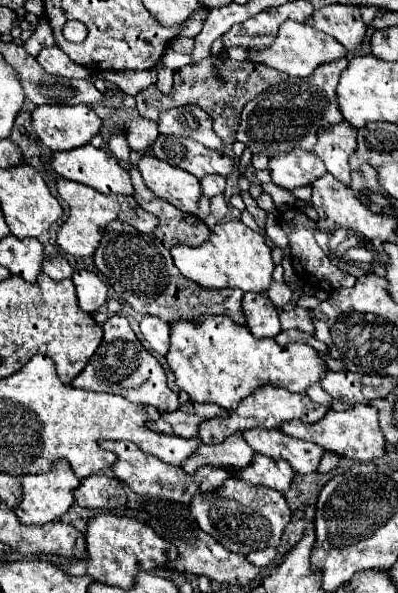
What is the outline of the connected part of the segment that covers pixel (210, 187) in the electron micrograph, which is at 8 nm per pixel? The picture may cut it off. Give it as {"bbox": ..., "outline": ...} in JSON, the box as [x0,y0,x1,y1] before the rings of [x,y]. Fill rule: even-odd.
{"bbox":[201,176,225,198],"outline":[[[205,176],[201,178],[201,188],[203,188],[203,194],[207,198],[213,198],[215,194],[223,194],[225,192],[225,178],[223,176]]]}

